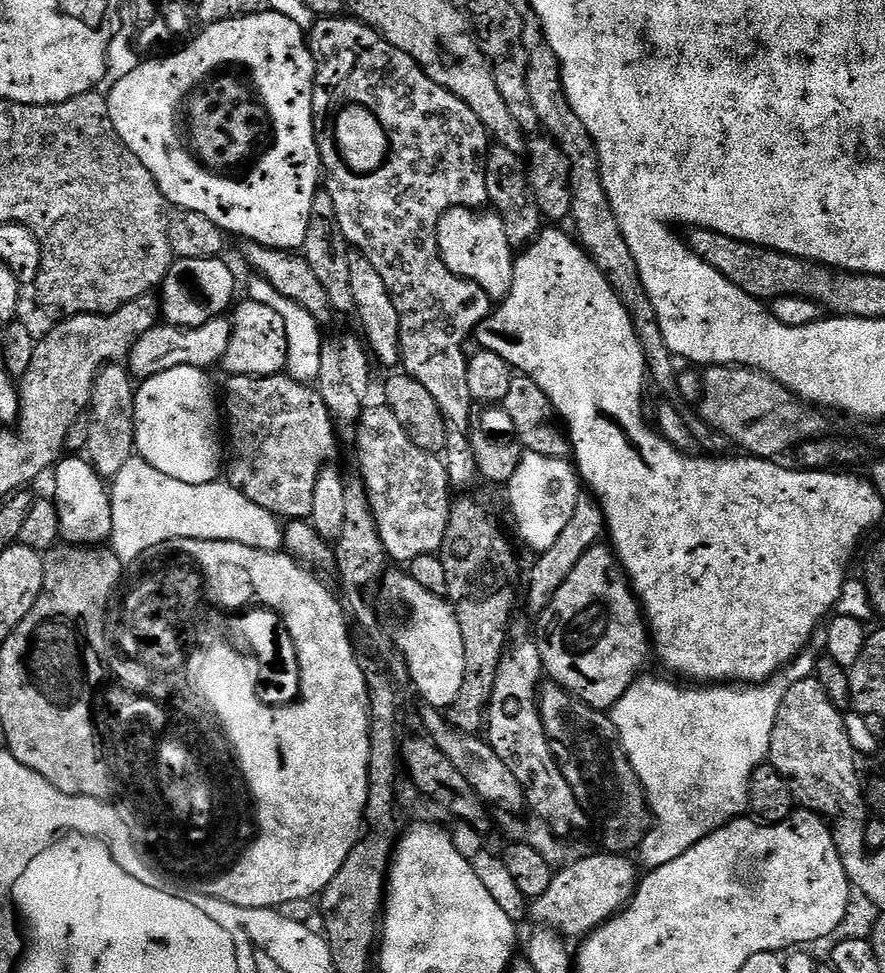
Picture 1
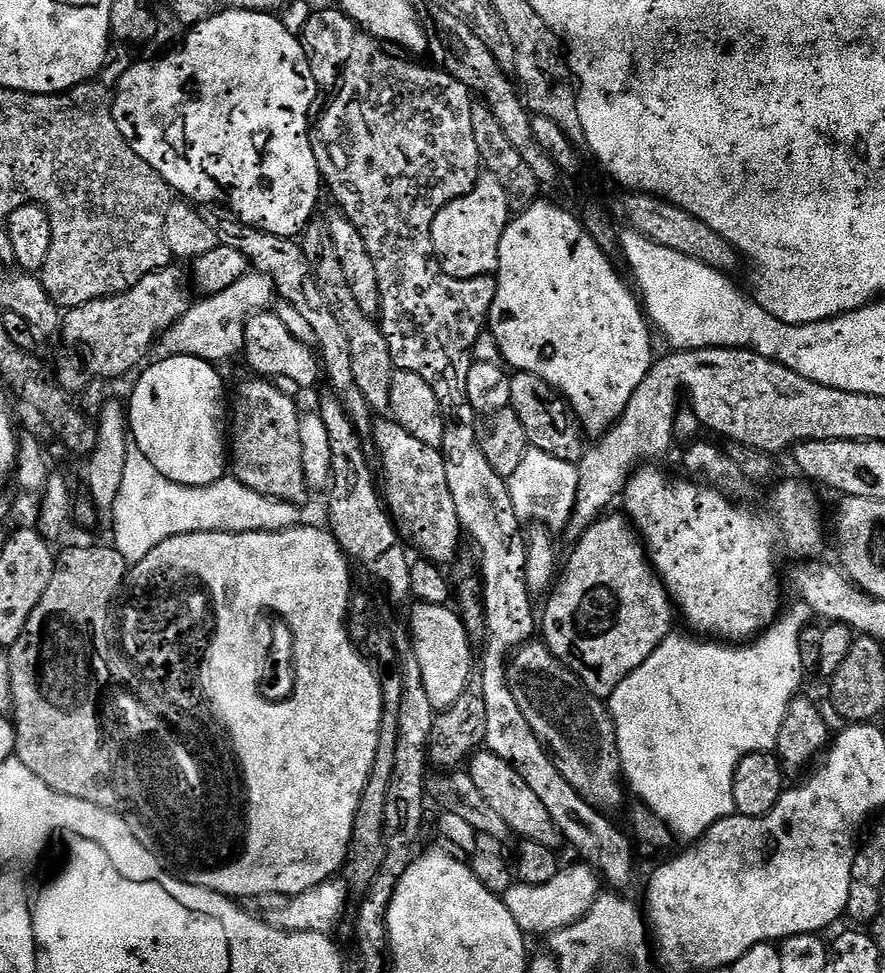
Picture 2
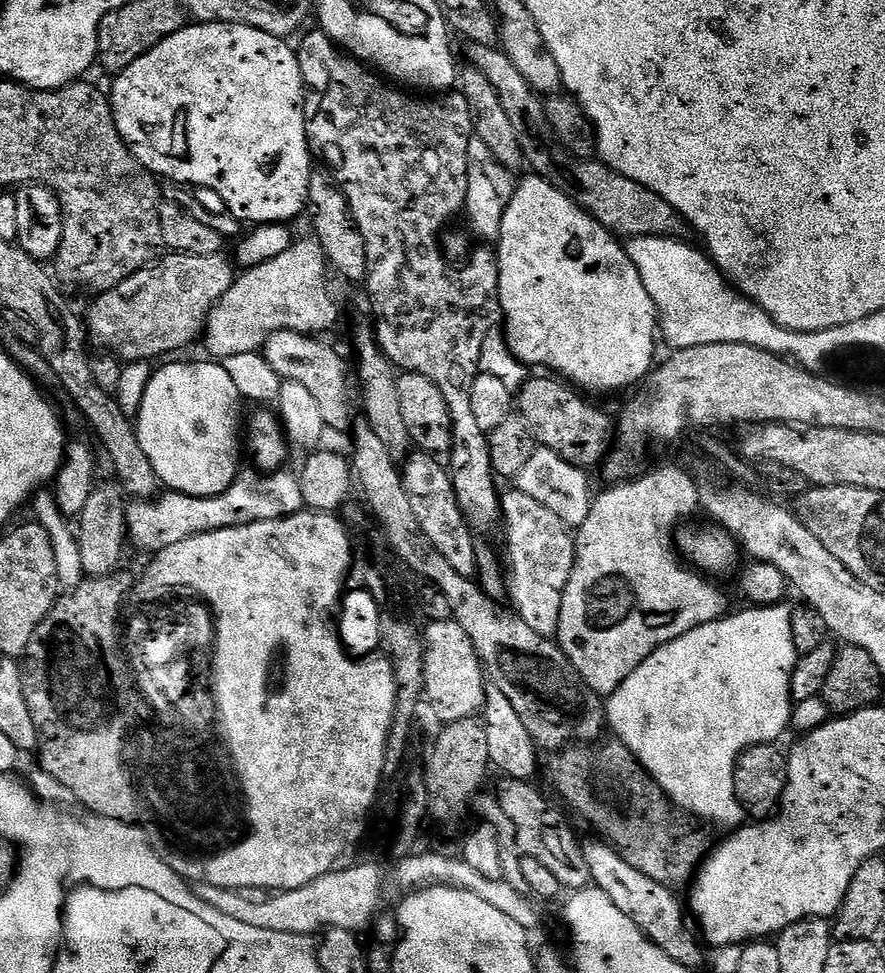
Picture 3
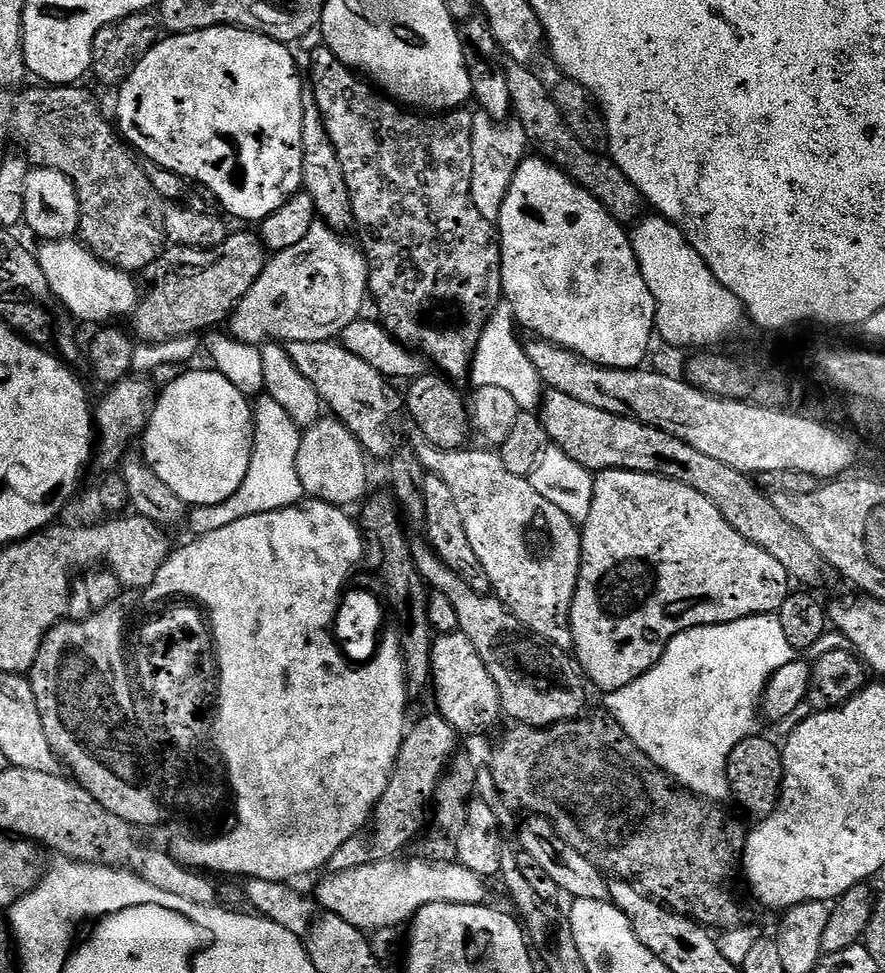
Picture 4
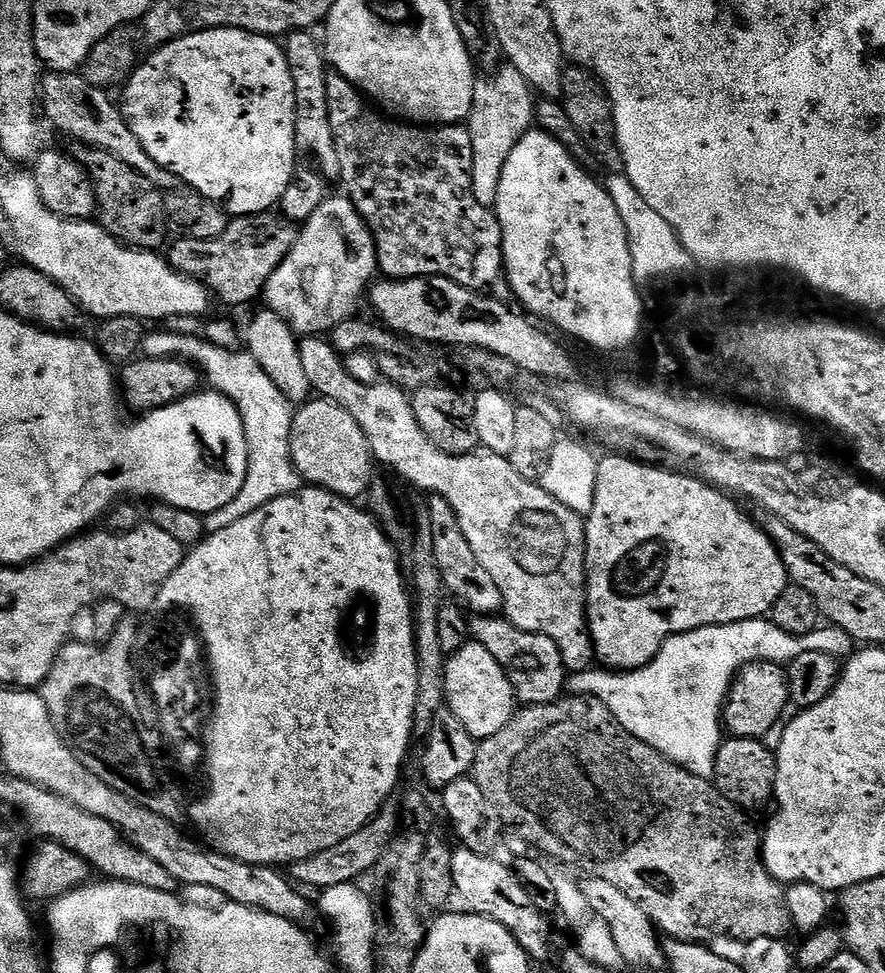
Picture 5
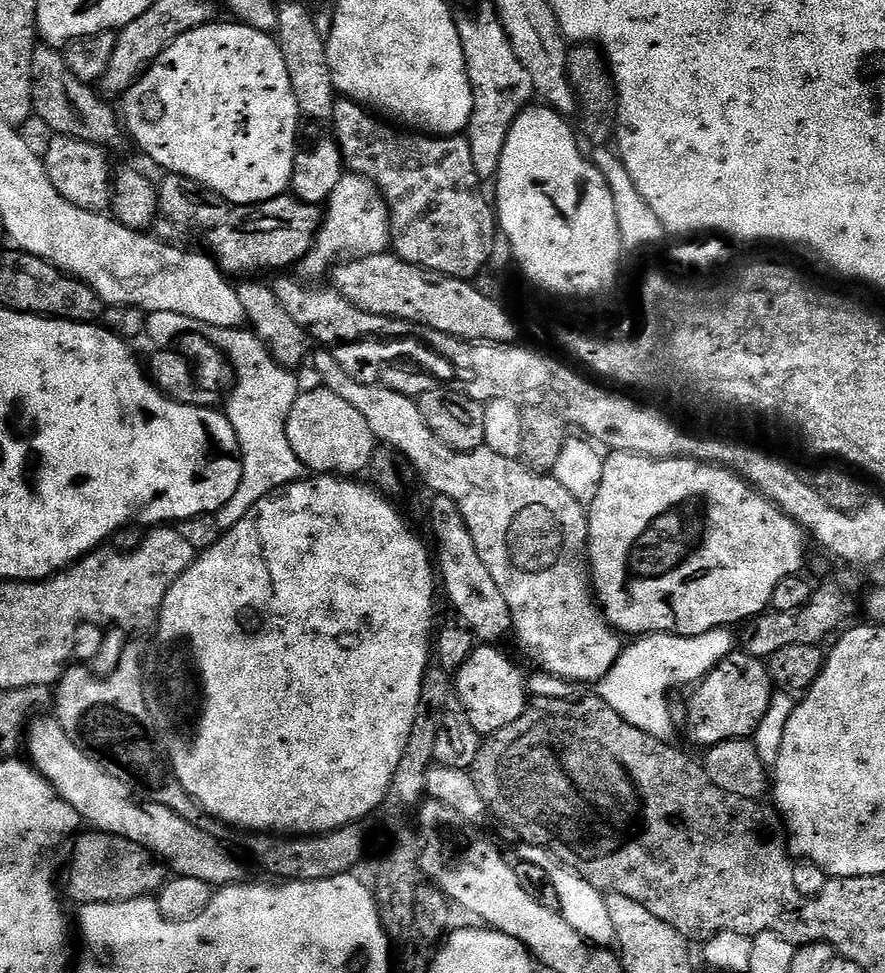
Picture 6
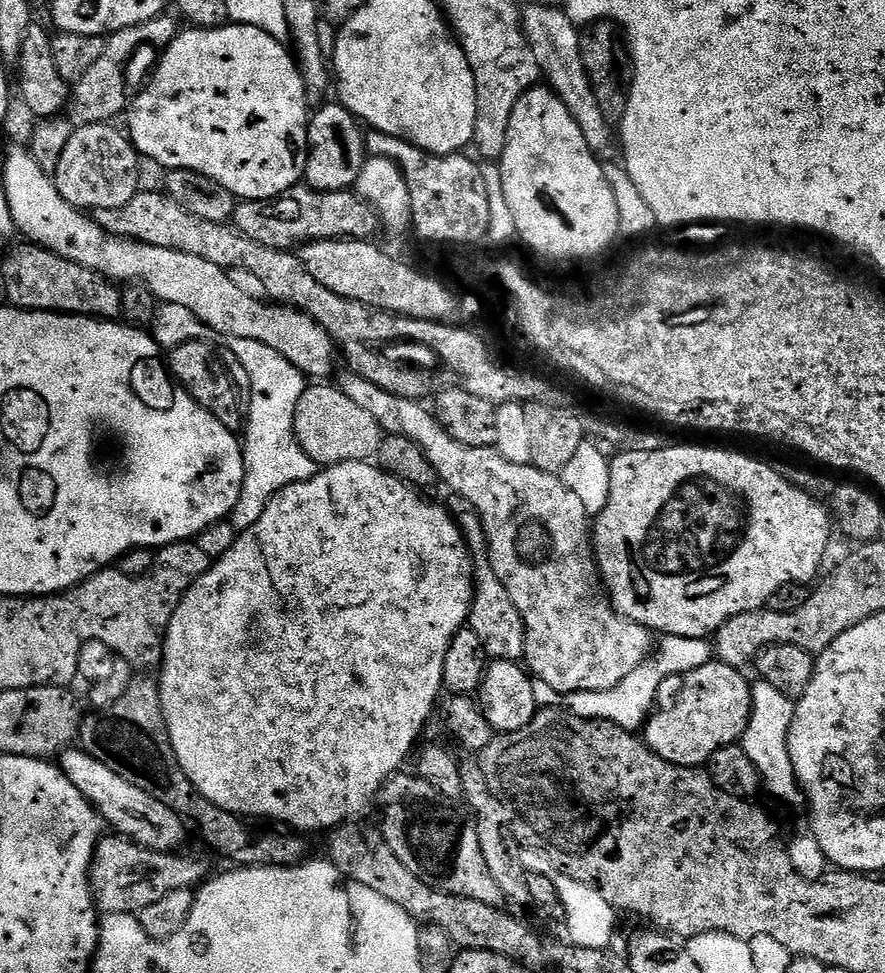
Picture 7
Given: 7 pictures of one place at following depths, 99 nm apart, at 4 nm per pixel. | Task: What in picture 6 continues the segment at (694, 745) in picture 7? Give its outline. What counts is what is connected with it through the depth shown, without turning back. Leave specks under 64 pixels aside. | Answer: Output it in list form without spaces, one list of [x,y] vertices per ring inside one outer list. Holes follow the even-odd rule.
[[[734,650],[695,685],[693,692],[688,700],[688,736],[707,750],[718,742],[749,739],[771,708],[774,685],[765,661],[746,650]]]

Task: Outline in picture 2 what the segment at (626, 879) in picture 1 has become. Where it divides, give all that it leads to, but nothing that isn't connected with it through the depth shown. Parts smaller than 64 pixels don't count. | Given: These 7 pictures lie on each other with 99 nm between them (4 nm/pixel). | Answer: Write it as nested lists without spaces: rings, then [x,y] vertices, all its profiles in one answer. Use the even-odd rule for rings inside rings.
[[[576,862],[573,868],[561,867],[560,873],[542,886],[513,883],[510,891],[503,893],[502,899],[506,910],[514,914],[514,922],[518,922],[524,933],[532,935],[533,932],[544,938],[578,923],[595,906],[601,895],[602,881],[598,873],[587,864]]]

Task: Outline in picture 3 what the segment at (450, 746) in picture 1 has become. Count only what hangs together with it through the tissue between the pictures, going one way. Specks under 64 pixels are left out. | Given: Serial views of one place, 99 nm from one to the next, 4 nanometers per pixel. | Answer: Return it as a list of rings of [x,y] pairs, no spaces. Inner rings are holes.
[[[501,779],[498,795],[502,810],[514,822],[516,841],[521,856],[529,856],[542,862],[558,878],[561,889],[579,890],[589,887],[592,875],[586,866],[581,841],[576,841],[576,832],[568,825],[568,820],[539,792],[535,783],[527,780]]]

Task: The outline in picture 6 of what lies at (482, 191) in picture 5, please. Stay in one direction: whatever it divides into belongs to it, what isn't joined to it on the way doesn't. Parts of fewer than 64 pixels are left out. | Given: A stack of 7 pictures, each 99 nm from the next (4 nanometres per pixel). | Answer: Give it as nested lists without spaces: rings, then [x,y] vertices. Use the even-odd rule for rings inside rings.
[[[491,3],[482,5],[473,16],[457,15],[456,29],[468,63],[468,77],[474,98],[466,138],[470,142],[470,154],[474,154],[474,170],[482,178],[492,178],[502,162],[502,150],[512,124],[533,103],[537,90],[534,78],[530,78],[530,70],[522,66],[500,16]]]

